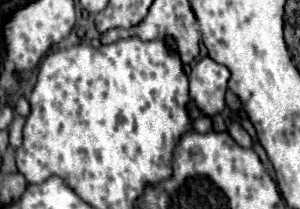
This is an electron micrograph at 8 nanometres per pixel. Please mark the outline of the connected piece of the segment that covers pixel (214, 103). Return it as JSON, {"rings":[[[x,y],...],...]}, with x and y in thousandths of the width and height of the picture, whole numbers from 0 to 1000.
{"rings":[[[680,273],[627,359],[633,378],[633,474],[693,560],[747,531],[747,445],[767,378],[767,340],[727,311],[700,273]]]}

